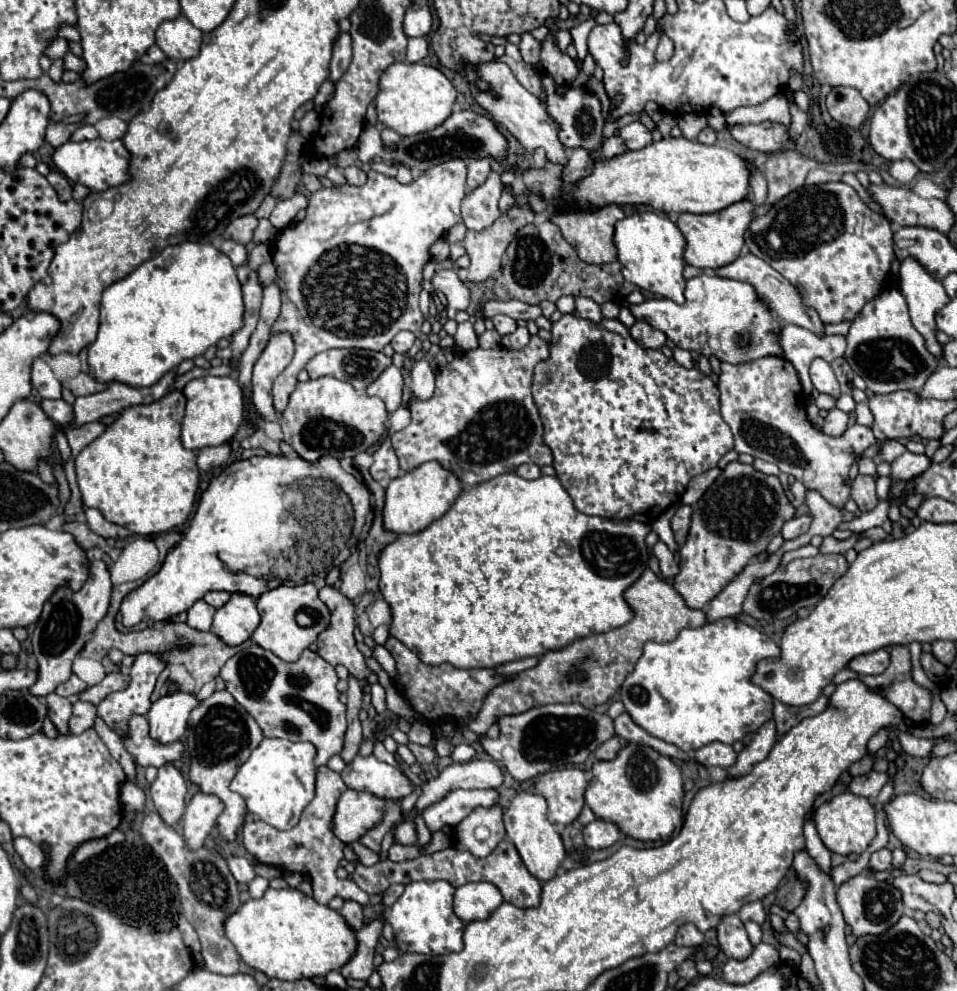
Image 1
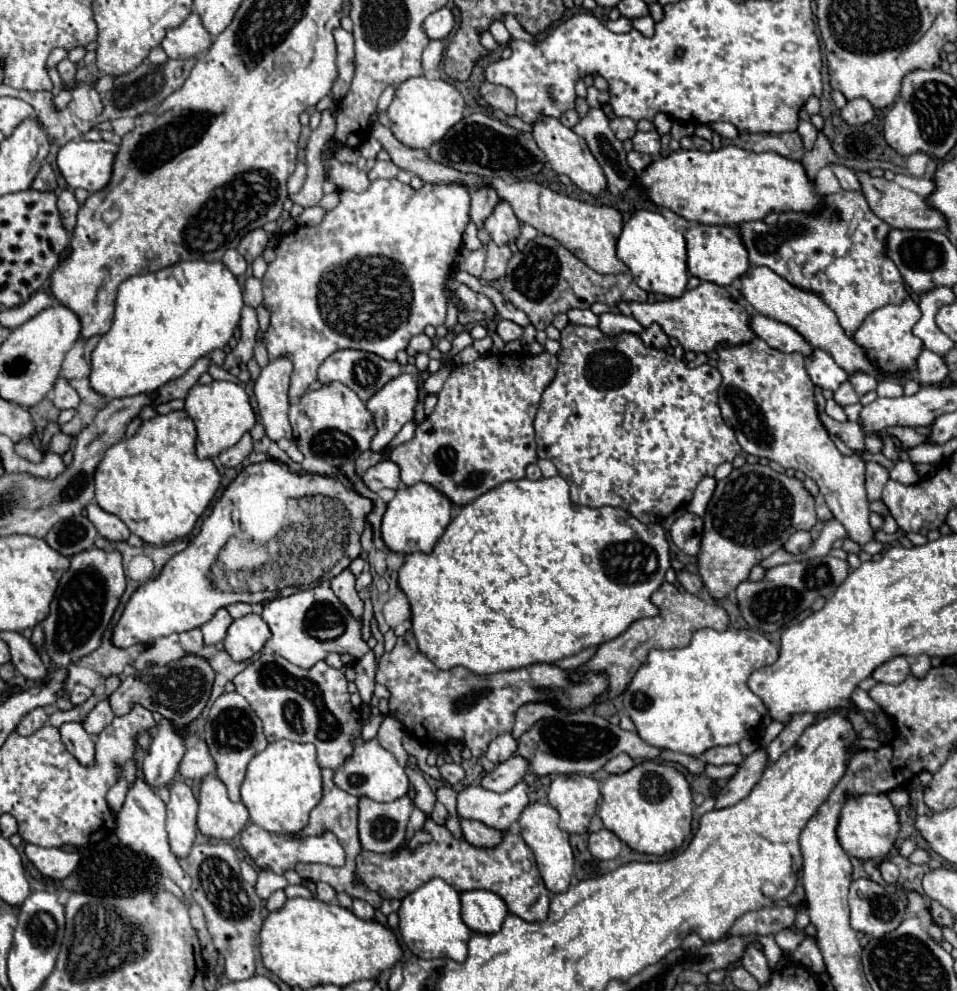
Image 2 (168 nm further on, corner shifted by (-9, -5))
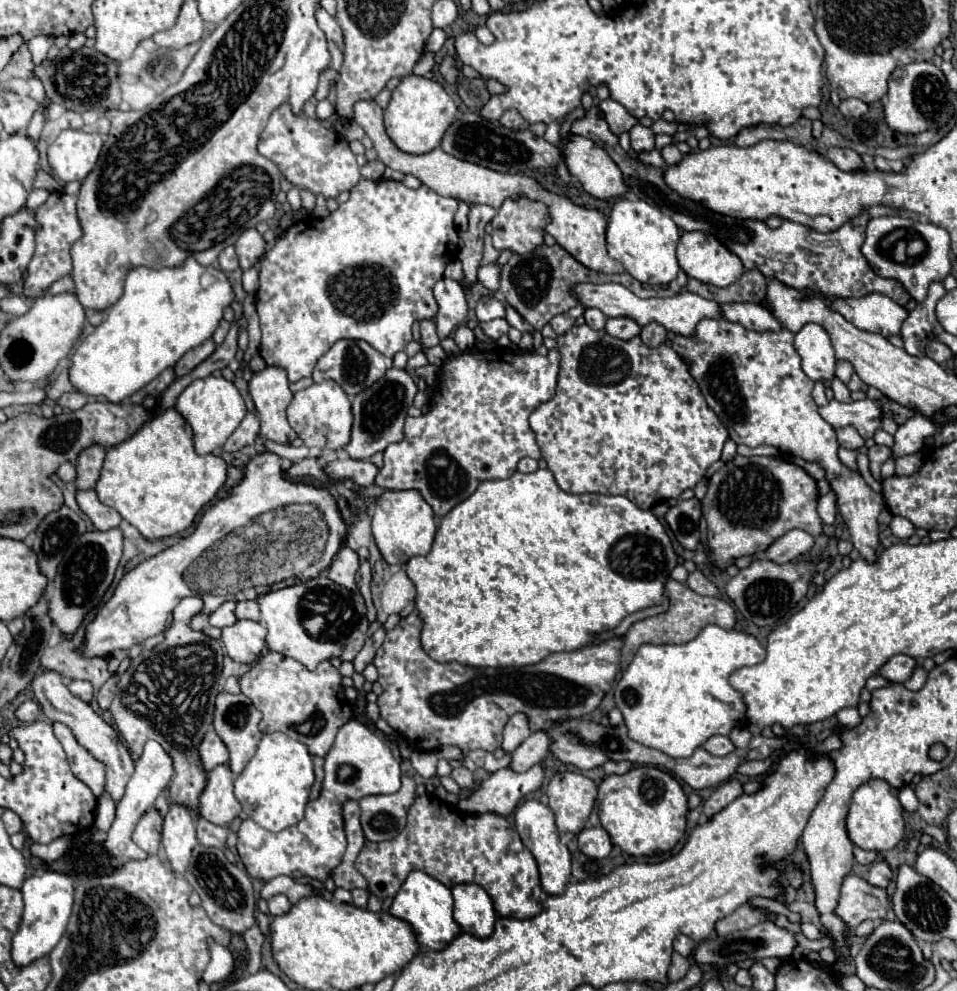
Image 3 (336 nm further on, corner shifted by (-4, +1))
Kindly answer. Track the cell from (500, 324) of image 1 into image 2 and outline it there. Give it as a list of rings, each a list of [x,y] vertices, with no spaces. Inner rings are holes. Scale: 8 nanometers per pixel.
[[[500,320],[496,332],[504,342],[512,342],[512,340],[522,338],[522,326],[518,326],[518,324],[510,322],[510,320]]]

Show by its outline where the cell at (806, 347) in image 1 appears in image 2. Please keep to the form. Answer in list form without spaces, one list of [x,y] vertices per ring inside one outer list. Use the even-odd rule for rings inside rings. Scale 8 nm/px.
[[[762,314],[752,316],[752,330],[756,332],[758,338],[762,338],[766,344],[770,344],[772,348],[780,350],[780,352],[798,352],[804,358],[812,356],[814,348],[788,324],[782,324],[778,320],[766,318]]]

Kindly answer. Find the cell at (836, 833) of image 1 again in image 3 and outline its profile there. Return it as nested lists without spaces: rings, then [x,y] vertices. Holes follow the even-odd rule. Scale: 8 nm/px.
[[[869,780],[867,784],[855,790],[847,814],[847,832],[855,846],[863,850],[881,852],[881,850],[891,850],[899,844],[899,840],[905,834],[905,822],[903,822],[903,806],[897,794],[899,790],[889,786],[885,780]]]

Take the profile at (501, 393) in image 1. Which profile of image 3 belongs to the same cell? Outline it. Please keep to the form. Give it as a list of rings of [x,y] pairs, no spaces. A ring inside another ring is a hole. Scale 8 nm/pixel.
[[[495,348],[495,350],[489,350],[489,352],[473,350],[473,352],[463,352],[459,356],[447,358],[443,362],[443,366],[441,366],[441,380],[435,386],[433,396],[431,396],[431,410],[425,416],[419,416],[419,418],[413,418],[413,420],[407,418],[407,422],[405,422],[405,440],[403,442],[397,442],[397,444],[391,444],[385,450],[385,464],[377,472],[375,484],[379,488],[383,488],[383,490],[417,490],[423,496],[423,500],[433,508],[435,516],[445,516],[451,508],[455,508],[457,504],[461,504],[463,500],[467,500],[477,490],[479,482],[483,482],[483,480],[495,480],[495,478],[509,478],[517,470],[517,462],[523,456],[529,456],[529,458],[539,460],[541,458],[541,452],[539,452],[539,446],[535,442],[535,432],[531,430],[527,418],[529,418],[529,414],[537,406],[541,406],[543,402],[547,402],[547,400],[553,398],[555,388],[557,388],[559,360],[561,360],[561,354],[557,350],[549,350],[547,356],[539,356],[535,352],[511,352],[511,350],[505,350],[505,348]]]

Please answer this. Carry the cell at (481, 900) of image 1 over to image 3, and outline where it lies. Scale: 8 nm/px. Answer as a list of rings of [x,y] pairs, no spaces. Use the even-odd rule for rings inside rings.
[[[457,884],[451,892],[455,898],[453,916],[461,932],[475,938],[489,938],[493,934],[497,914],[487,892],[477,884]]]

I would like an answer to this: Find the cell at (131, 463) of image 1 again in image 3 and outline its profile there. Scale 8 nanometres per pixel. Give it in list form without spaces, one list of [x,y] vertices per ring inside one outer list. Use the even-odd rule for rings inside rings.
[[[169,408],[145,422],[131,438],[107,450],[95,492],[145,538],[155,540],[191,528],[197,512],[215,498],[225,480],[227,462],[215,454],[199,456],[193,448],[191,426],[175,408]]]

